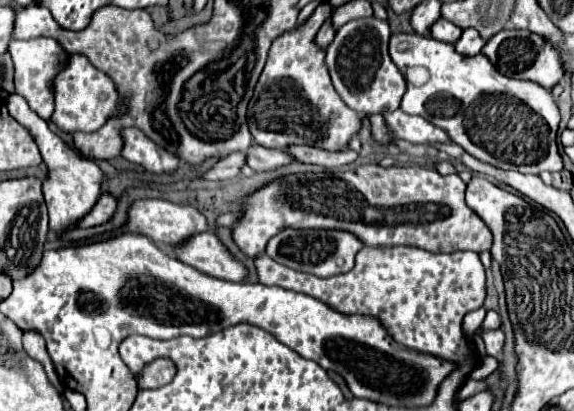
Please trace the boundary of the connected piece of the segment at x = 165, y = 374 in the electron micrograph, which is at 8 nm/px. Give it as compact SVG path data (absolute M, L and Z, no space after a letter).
M156 358L152 362L148 362L140 374L138 374L138 388L144 390L152 390L152 388L160 388L164 384L168 384L176 374L174 362L168 358Z

